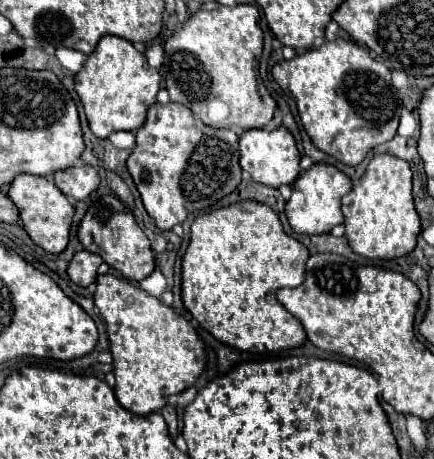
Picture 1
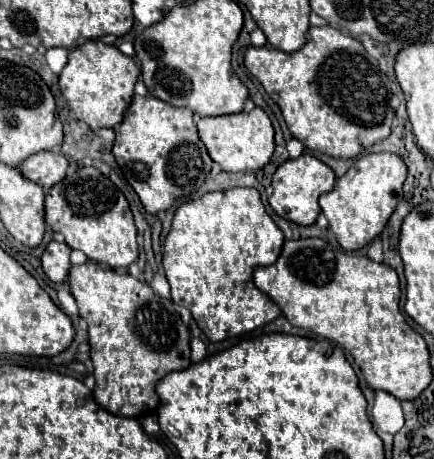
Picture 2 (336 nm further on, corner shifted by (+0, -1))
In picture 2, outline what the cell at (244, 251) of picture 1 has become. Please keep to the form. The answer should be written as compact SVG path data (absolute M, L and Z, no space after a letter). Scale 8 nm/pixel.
M234 187L228 191L206 193L196 201L184 203L172 221L172 229L164 241L164 271L170 283L172 301L186 307L196 319L198 327L206 333L206 337L216 343L228 337L238 337L244 333L252 333L258 327L268 325L276 317L280 317L280 309L272 303L270 297L260 293L254 287L252 273L260 265L276 263L284 245L284 233L266 213L260 193L248 187Z

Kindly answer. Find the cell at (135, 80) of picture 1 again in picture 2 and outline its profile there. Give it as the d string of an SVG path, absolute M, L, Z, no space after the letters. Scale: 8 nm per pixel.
M100 39L86 41L68 55L68 63L60 73L60 89L76 119L88 123L92 129L116 127L124 119L124 111L134 95L134 85L140 77L140 67L132 57L116 51L116 47Z

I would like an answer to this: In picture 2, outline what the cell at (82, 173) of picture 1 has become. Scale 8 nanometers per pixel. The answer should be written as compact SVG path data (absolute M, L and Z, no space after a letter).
M40 151L36 155L30 155L20 165L20 171L26 179L38 183L44 189L50 189L60 183L60 179L64 179L68 171L68 159L56 151Z

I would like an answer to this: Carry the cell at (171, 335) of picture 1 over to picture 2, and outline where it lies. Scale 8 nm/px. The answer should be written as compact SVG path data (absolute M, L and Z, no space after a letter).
M98 263L74 265L68 275L70 291L78 303L80 317L88 321L90 357L94 363L94 397L106 411L120 417L142 417L156 411L160 397L156 395L156 383L172 371L180 371L190 365L190 331L182 317L176 313L172 301L156 295L148 283L142 283L130 275L118 275L114 269L106 269Z

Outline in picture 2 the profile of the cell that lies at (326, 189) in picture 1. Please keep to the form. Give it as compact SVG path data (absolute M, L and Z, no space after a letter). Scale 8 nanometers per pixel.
M304 153L298 159L288 159L286 163L282 163L274 177L272 177L272 195L270 195L270 207L286 221L292 221L296 225L314 225L316 217L320 215L320 205L318 205L318 197L322 193L328 193L330 187L336 185L336 175L334 171L324 165L322 161L318 161L316 157Z

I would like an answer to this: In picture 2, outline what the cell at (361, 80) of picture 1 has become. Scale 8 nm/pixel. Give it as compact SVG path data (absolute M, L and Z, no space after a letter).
M310 27L308 43L294 53L284 53L280 49L274 49L272 45L250 47L244 53L244 65L262 83L266 93L280 105L290 133L308 149L316 149L334 159L352 159L366 147L390 135L394 121L394 109L390 105L390 79L360 41L340 33L334 27Z

